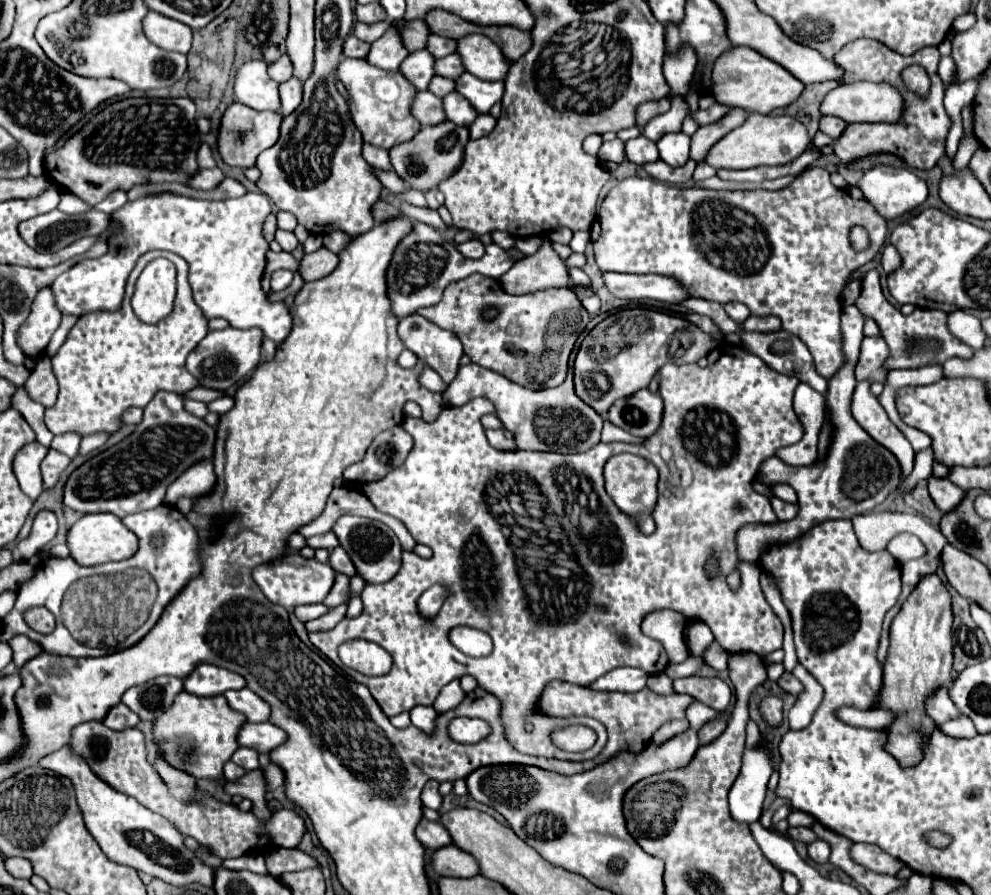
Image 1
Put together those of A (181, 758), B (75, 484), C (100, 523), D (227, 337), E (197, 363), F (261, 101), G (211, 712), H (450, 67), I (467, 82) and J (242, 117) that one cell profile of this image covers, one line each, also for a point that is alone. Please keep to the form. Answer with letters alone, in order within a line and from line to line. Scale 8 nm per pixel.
A G
B
C
D E
F
H
I
J

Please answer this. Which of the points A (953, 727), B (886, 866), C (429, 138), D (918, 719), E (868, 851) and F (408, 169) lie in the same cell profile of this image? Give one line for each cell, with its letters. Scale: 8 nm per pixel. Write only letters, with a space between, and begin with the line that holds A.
A
B E
C F
D

